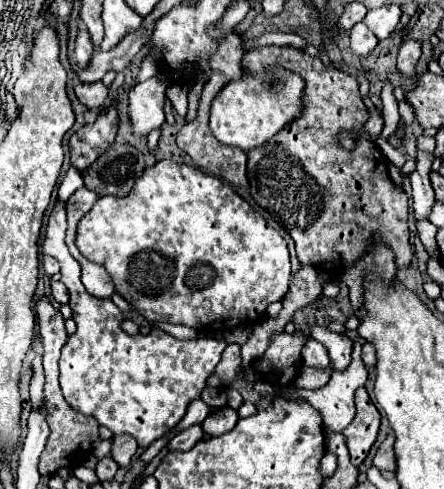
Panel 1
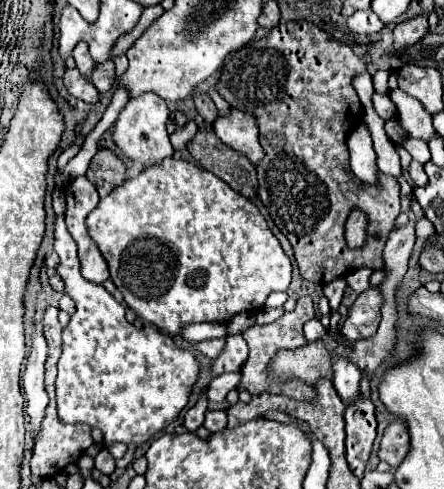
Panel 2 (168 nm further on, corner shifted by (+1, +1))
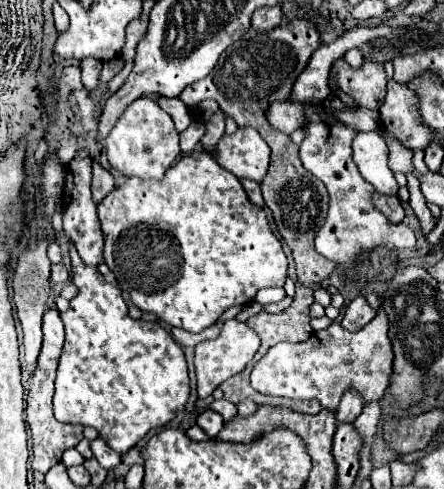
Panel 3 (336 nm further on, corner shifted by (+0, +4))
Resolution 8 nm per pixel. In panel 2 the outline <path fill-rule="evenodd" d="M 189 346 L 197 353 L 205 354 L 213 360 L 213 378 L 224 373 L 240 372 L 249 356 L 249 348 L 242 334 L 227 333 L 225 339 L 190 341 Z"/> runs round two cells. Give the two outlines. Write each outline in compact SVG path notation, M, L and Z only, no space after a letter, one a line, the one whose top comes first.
M227 333L224 340L223 351L211 364L213 378L224 373L240 372L249 356L249 348L242 334Z
M217 338L198 342L190 341L189 346L197 353L205 354L205 356L208 356L213 360L214 358L217 358L217 355L221 354L221 351L223 351L225 340L223 338Z

